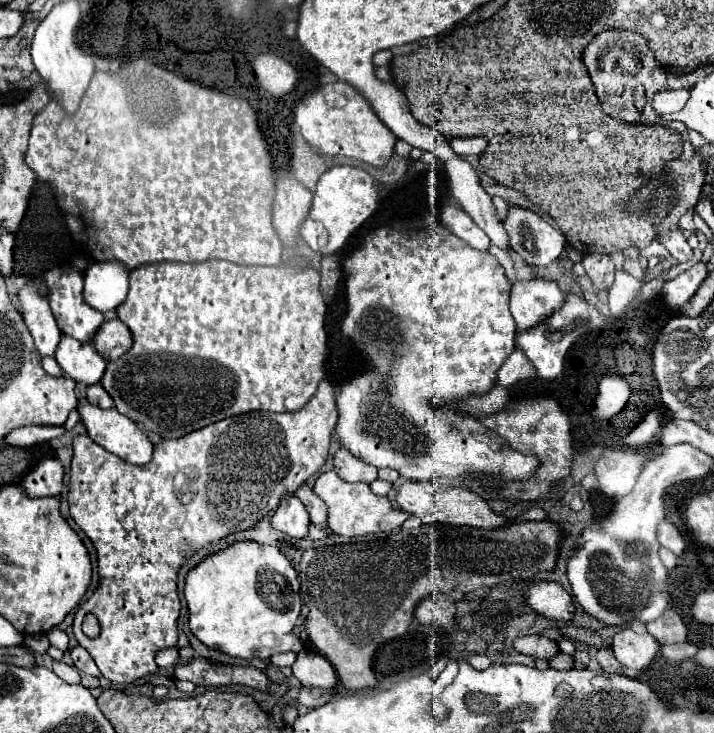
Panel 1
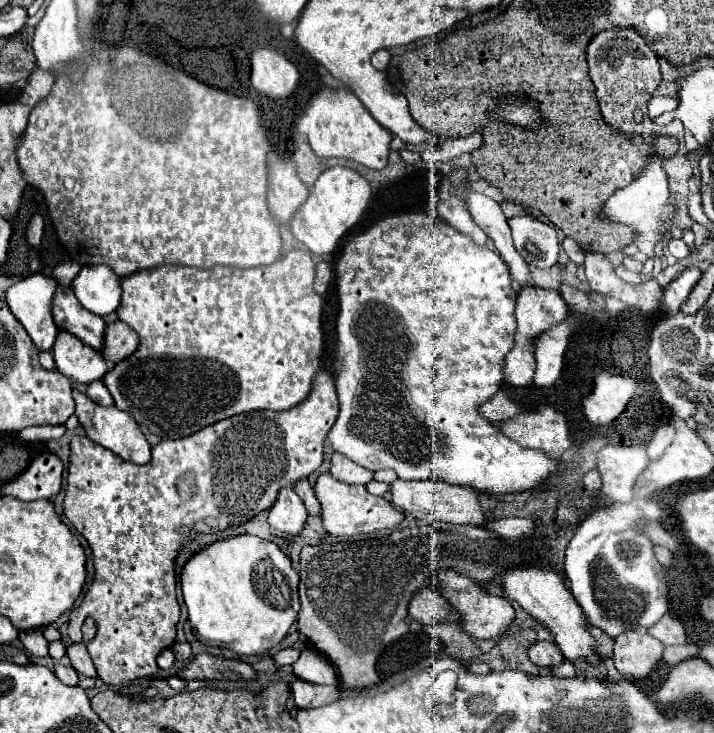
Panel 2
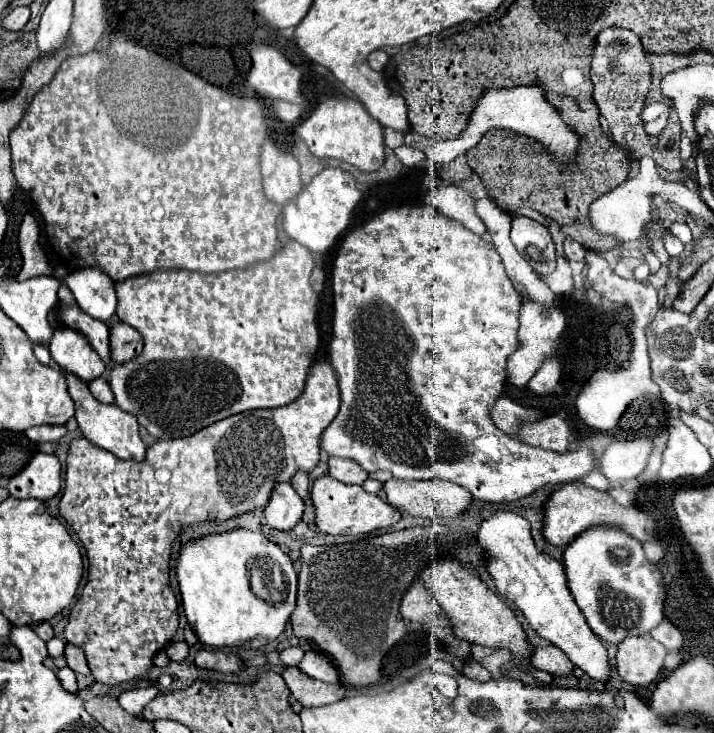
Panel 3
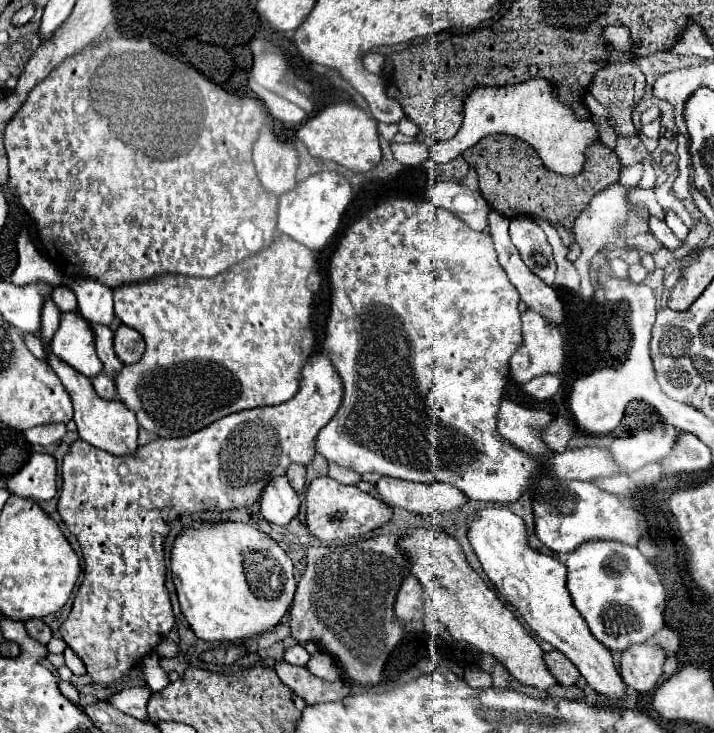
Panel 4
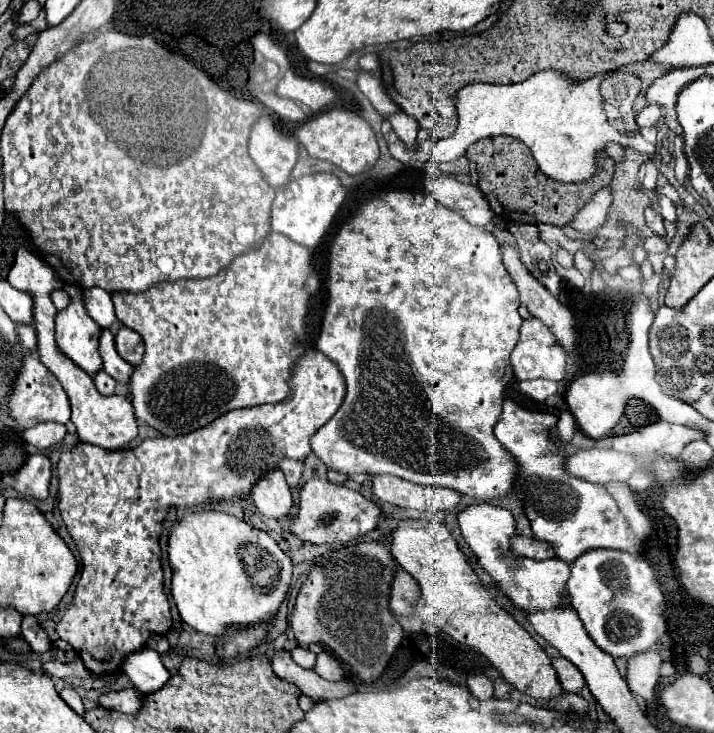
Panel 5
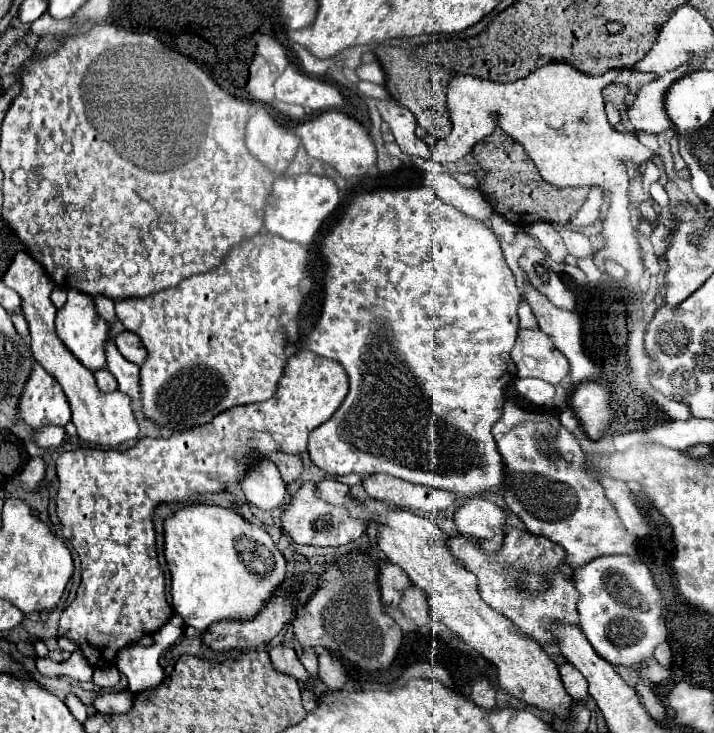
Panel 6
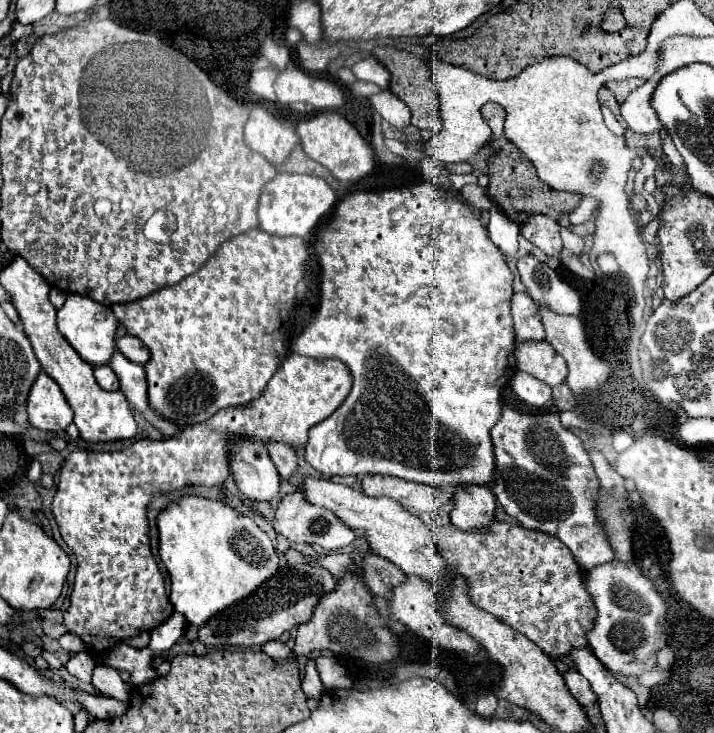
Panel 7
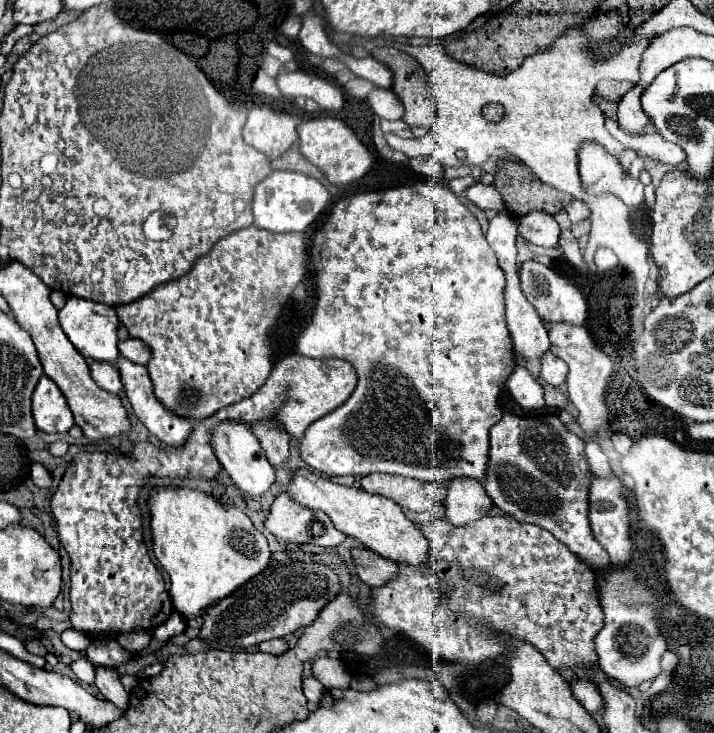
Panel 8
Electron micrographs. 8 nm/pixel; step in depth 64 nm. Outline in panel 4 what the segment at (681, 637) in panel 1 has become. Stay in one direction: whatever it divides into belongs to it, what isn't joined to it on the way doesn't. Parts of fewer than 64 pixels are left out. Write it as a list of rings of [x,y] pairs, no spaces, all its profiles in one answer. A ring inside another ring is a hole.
[[[664,626],[662,630],[658,630],[658,632],[654,634],[654,640],[666,650],[666,654],[676,654],[678,648],[680,648],[680,638],[678,638],[678,634],[676,634],[672,628],[668,628],[668,626]]]

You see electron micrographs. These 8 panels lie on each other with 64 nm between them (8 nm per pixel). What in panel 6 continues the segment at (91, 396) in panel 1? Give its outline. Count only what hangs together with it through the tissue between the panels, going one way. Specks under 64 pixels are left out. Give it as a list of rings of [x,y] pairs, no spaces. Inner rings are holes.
[[[106,368],[98,370],[98,372],[94,374],[94,378],[96,378],[96,384],[98,384],[98,388],[100,388],[102,392],[114,392],[114,390],[118,388],[116,380],[112,378],[112,374],[110,374]]]

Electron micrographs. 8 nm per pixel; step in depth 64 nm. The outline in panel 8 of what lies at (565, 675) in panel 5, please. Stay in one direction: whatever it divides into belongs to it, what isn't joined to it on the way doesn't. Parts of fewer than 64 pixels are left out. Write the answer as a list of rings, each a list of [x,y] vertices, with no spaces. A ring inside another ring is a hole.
[[[578,678],[578,680],[570,682],[570,688],[572,688],[574,698],[576,698],[588,712],[596,712],[596,710],[602,708],[602,704],[604,704],[604,702],[602,702],[602,696],[600,696],[598,688],[596,688],[590,680]]]

